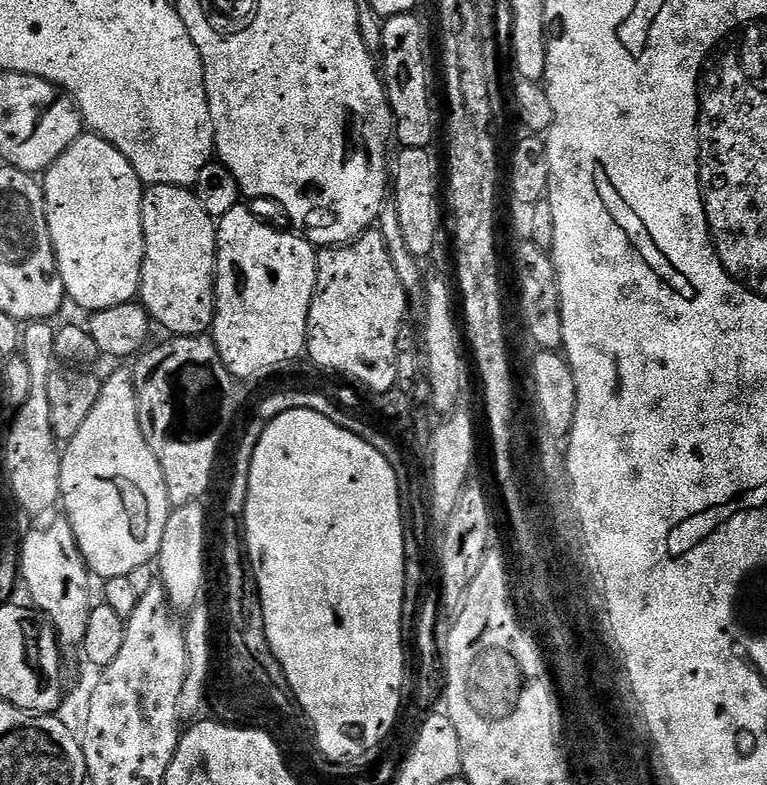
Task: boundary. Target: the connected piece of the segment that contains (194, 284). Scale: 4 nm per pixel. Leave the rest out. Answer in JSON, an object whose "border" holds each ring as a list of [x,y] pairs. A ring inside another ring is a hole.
{"border":[[[161,184],[151,185],[145,191],[142,214],[144,265],[139,303],[173,337],[205,335],[216,316],[217,221],[205,210],[191,187]]]}

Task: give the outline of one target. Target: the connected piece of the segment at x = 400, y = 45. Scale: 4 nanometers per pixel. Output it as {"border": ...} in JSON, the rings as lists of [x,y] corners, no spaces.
{"border":[[[407,12],[384,20],[382,79],[392,107],[394,136],[400,148],[428,148],[436,136],[436,76],[432,73],[432,44],[419,15]]]}

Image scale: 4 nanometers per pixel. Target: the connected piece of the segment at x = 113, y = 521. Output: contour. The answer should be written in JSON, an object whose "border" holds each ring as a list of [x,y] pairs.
{"border":[[[131,371],[116,372],[109,380],[103,381],[100,397],[90,410],[86,422],[73,434],[72,439],[63,445],[60,458],[60,504],[63,515],[74,530],[78,550],[88,563],[88,571],[93,577],[100,576],[101,581],[119,576],[128,576],[138,566],[152,564],[160,555],[162,534],[166,534],[166,522],[170,505],[168,491],[150,450],[144,431],[140,428],[140,402],[136,391],[136,382]]]}

